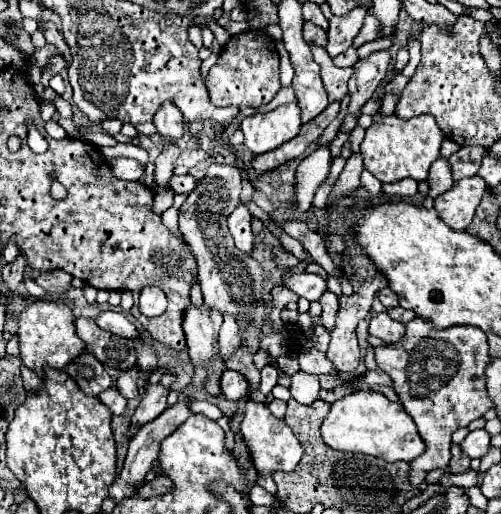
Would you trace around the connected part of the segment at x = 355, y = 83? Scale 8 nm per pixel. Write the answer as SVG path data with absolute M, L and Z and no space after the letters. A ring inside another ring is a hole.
M388 50L374 52L368 58L362 58L362 60L358 60L354 64L354 74L352 74L352 78L348 82L350 104L348 104L346 116L344 116L338 132L352 132L356 128L358 116L360 116L360 108L372 98L376 86L386 76L388 64L390 64Z

